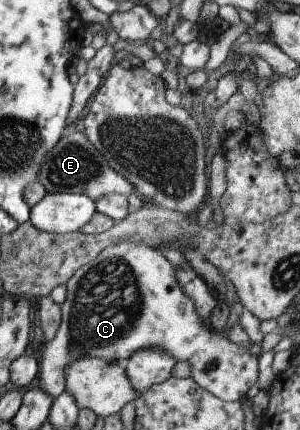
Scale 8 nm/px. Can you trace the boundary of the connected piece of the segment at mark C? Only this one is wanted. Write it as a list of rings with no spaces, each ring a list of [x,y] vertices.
[[[116,241],[102,248],[94,259],[79,266],[65,285],[66,297],[60,304],[59,327],[55,337],[41,349],[39,372],[34,381],[34,385],[48,393],[52,401],[63,392],[64,367],[74,363],[78,354],[124,364],[132,351],[144,349],[144,345],[168,353],[176,363],[188,363],[192,381],[222,401],[245,399],[246,391],[256,383],[258,359],[248,353],[249,345],[234,345],[204,323],[190,297],[180,291],[172,265],[159,250],[142,245],[140,241]]]

